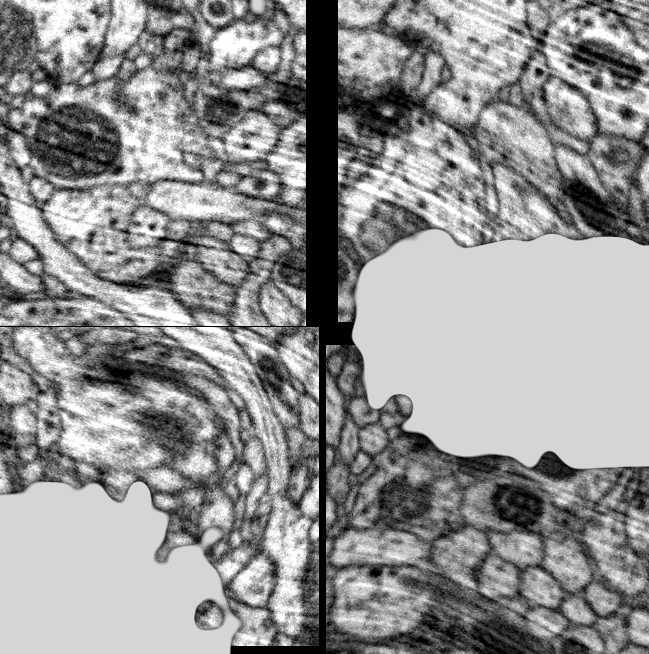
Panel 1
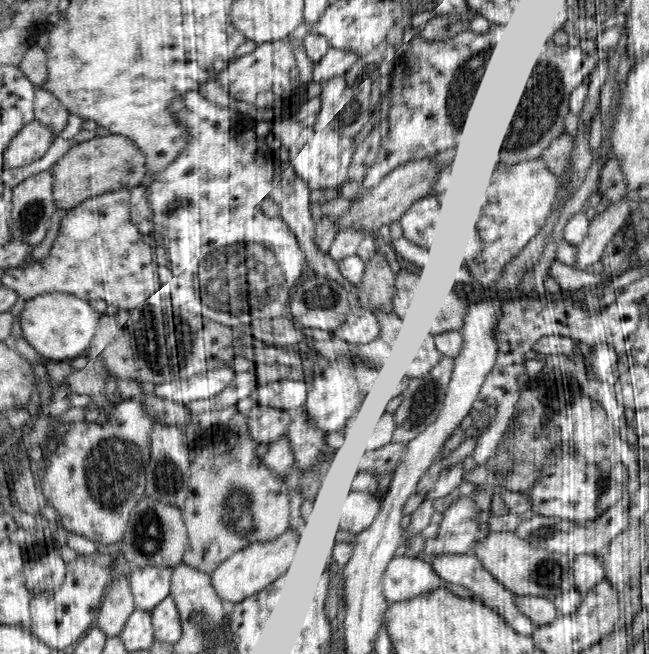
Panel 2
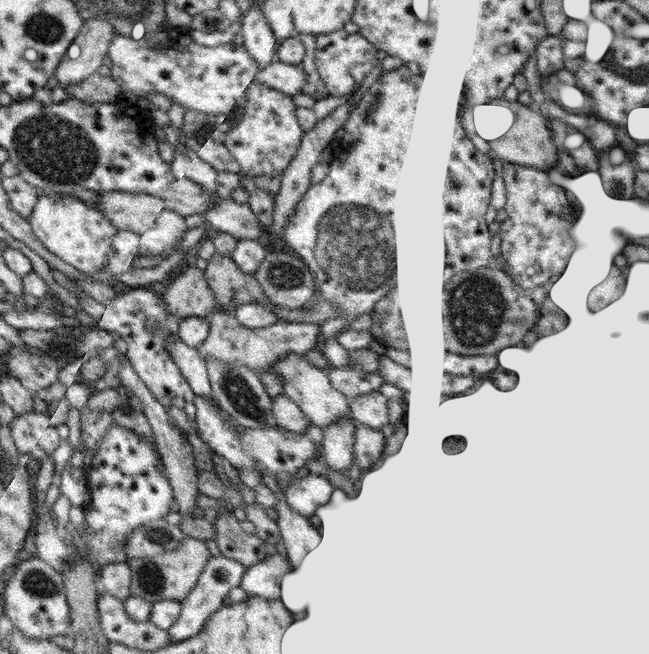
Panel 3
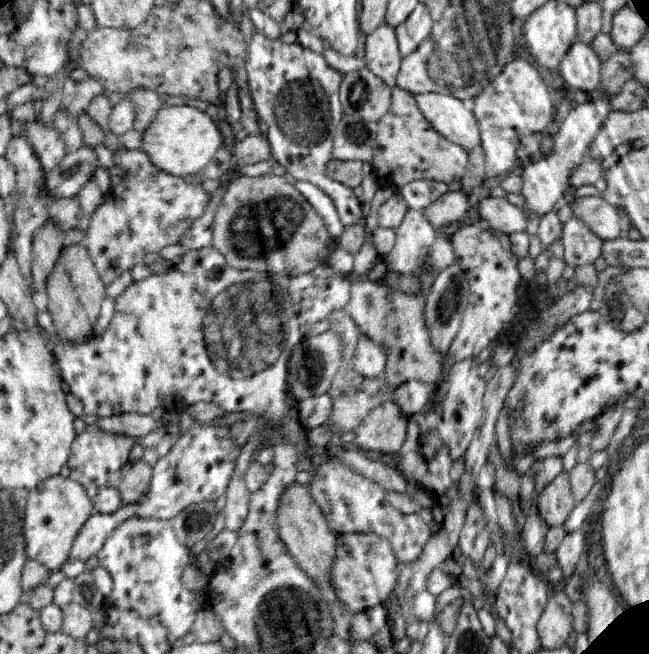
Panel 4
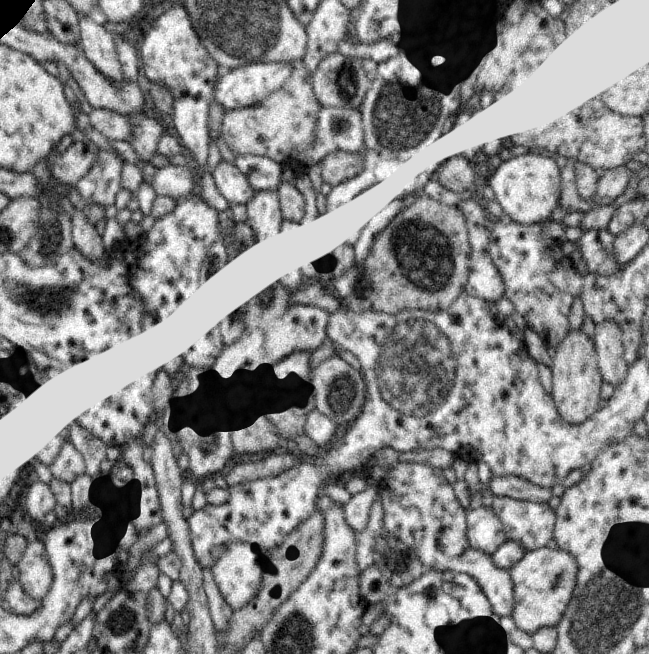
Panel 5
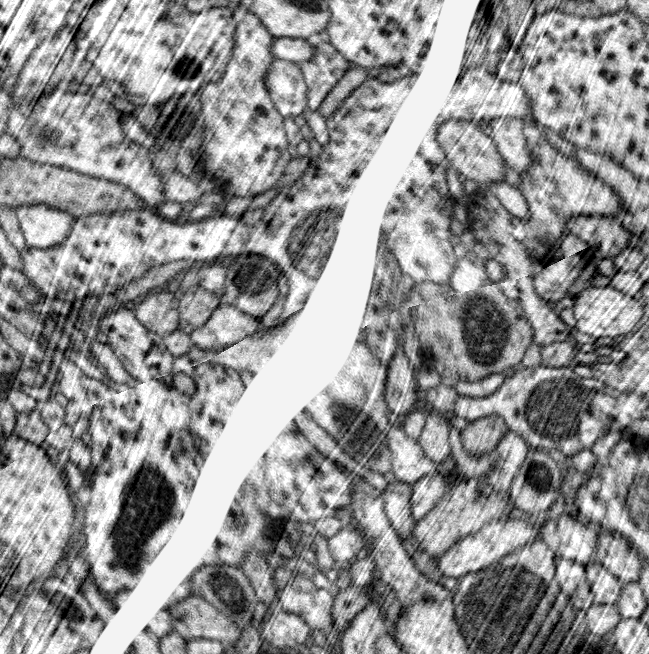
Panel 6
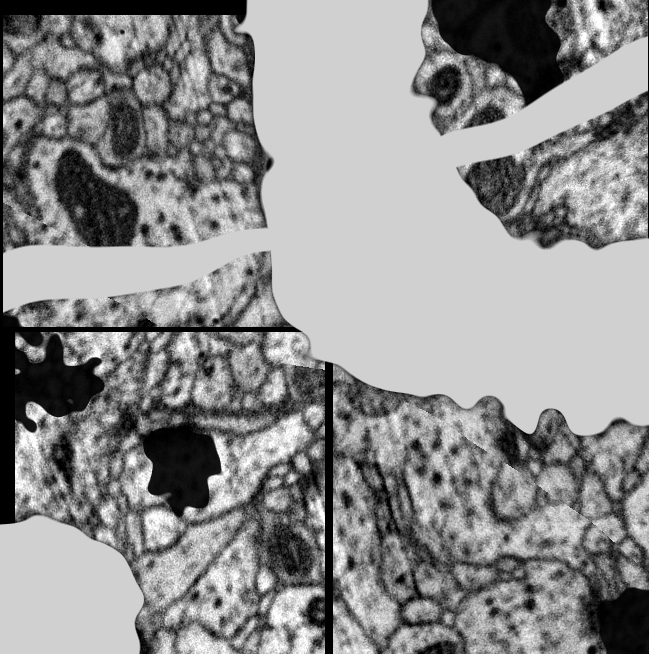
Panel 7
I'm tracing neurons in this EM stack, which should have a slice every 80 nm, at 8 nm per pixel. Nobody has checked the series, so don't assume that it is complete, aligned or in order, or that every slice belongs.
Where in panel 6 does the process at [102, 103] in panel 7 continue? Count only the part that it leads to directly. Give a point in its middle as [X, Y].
[197, 619]

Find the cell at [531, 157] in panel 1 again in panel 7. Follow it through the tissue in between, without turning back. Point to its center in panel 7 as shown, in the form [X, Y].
[557, 487]

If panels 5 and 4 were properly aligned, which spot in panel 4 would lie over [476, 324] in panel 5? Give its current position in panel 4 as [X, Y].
[192, 277]

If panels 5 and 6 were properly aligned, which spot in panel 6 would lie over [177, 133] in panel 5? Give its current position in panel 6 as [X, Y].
[381, 571]

